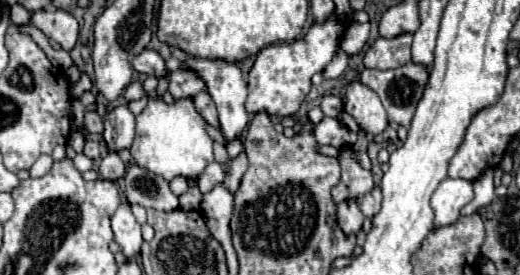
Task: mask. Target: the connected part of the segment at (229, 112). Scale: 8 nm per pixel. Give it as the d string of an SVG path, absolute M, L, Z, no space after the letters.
M187 58L181 62L181 68L187 72L197 74L203 82L207 92L211 94L217 110L219 110L219 122L221 122L221 132L225 140L233 140L235 136L243 134L245 126L249 124L249 114L245 112L245 98L247 98L247 80L243 76L243 70L235 62L227 60L203 60L203 58Z

